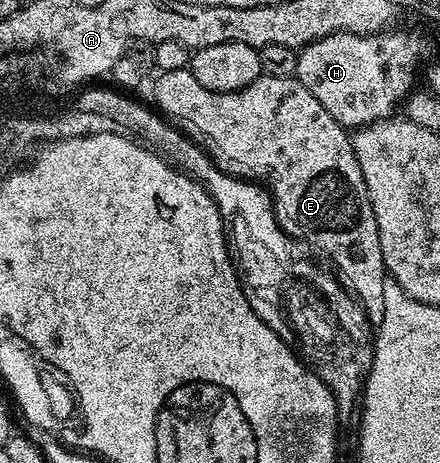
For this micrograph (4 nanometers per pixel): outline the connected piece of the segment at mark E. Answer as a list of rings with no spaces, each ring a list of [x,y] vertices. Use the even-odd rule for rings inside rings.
[[[188,67],[174,69],[173,71],[161,71],[155,77],[157,79],[152,83],[153,101],[151,100],[155,110],[171,120],[197,147],[201,147],[212,158],[212,162],[226,174],[235,175],[237,179],[247,179],[263,185],[268,194],[272,196],[272,206],[276,209],[276,219],[280,222],[284,234],[293,240],[305,239],[310,246],[317,247],[324,255],[329,255],[332,258],[333,265],[340,270],[338,275],[343,286],[351,292],[356,302],[363,307],[365,319],[368,320],[369,324],[378,325],[382,321],[382,313],[384,312],[382,289],[386,289],[386,272],[382,261],[382,245],[378,237],[378,221],[374,217],[370,197],[366,193],[366,181],[362,177],[358,157],[354,157],[352,136],[337,119],[330,117],[330,113],[326,113],[326,109],[322,109],[322,101],[318,101],[318,97],[314,97],[314,93],[310,93],[310,89],[306,89],[306,85],[302,85],[300,80],[295,77],[290,79],[270,77],[261,73],[250,85],[246,85],[246,89],[238,89],[234,93],[214,93],[210,89],[206,89],[206,85],[200,84],[198,77],[194,77],[194,73]]]

